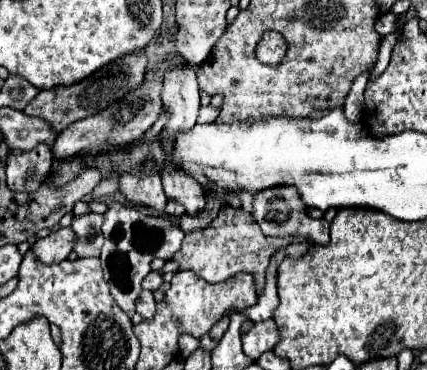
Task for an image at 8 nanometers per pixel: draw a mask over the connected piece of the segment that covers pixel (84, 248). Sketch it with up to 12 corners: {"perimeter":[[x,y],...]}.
{"perimeter":[[104,214],[74,216],[74,252],[80,258],[100,256]]}

